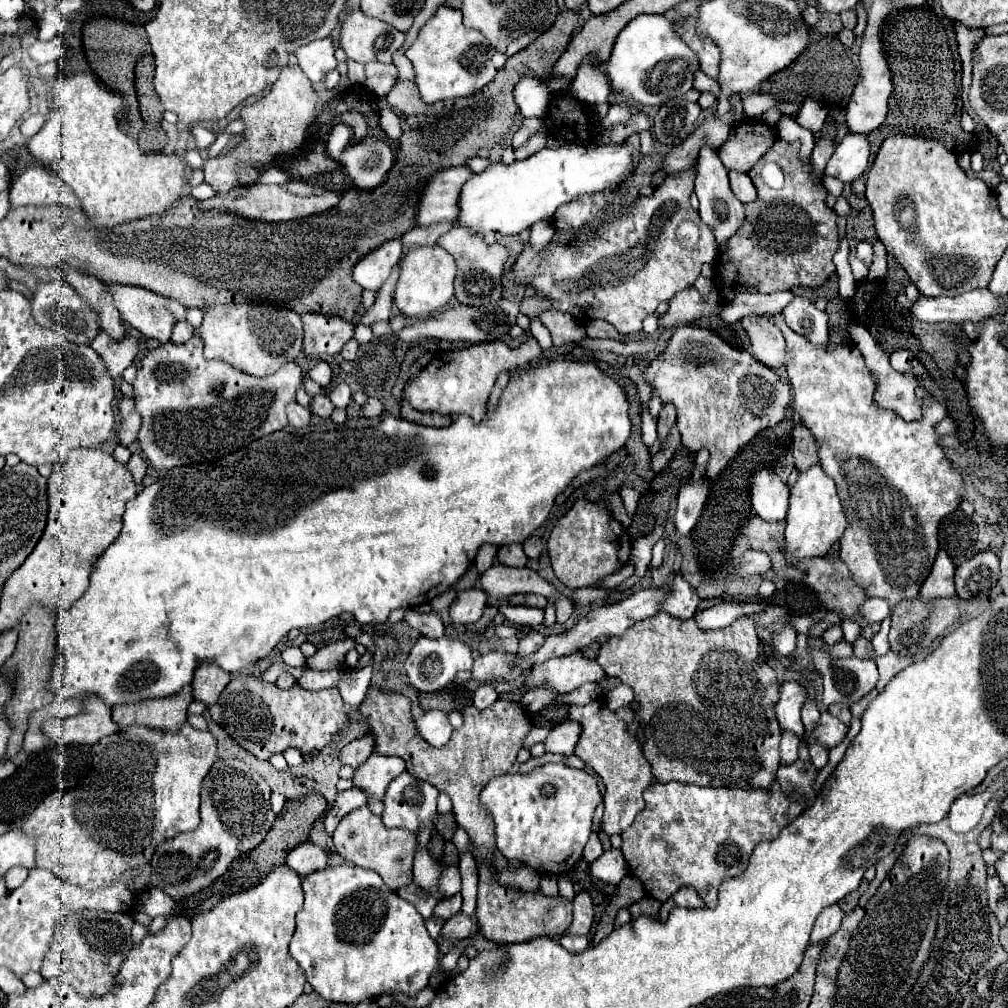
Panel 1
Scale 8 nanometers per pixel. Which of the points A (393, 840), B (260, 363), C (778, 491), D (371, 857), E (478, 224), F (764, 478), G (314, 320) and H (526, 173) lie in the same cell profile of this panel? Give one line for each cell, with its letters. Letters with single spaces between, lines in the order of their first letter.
A D
B
C F
E H
G

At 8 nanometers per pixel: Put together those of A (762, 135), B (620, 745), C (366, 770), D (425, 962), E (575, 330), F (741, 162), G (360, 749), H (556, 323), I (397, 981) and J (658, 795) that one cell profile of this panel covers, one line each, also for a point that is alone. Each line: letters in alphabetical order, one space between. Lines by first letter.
A F
B
C
D I
E H
G
J

